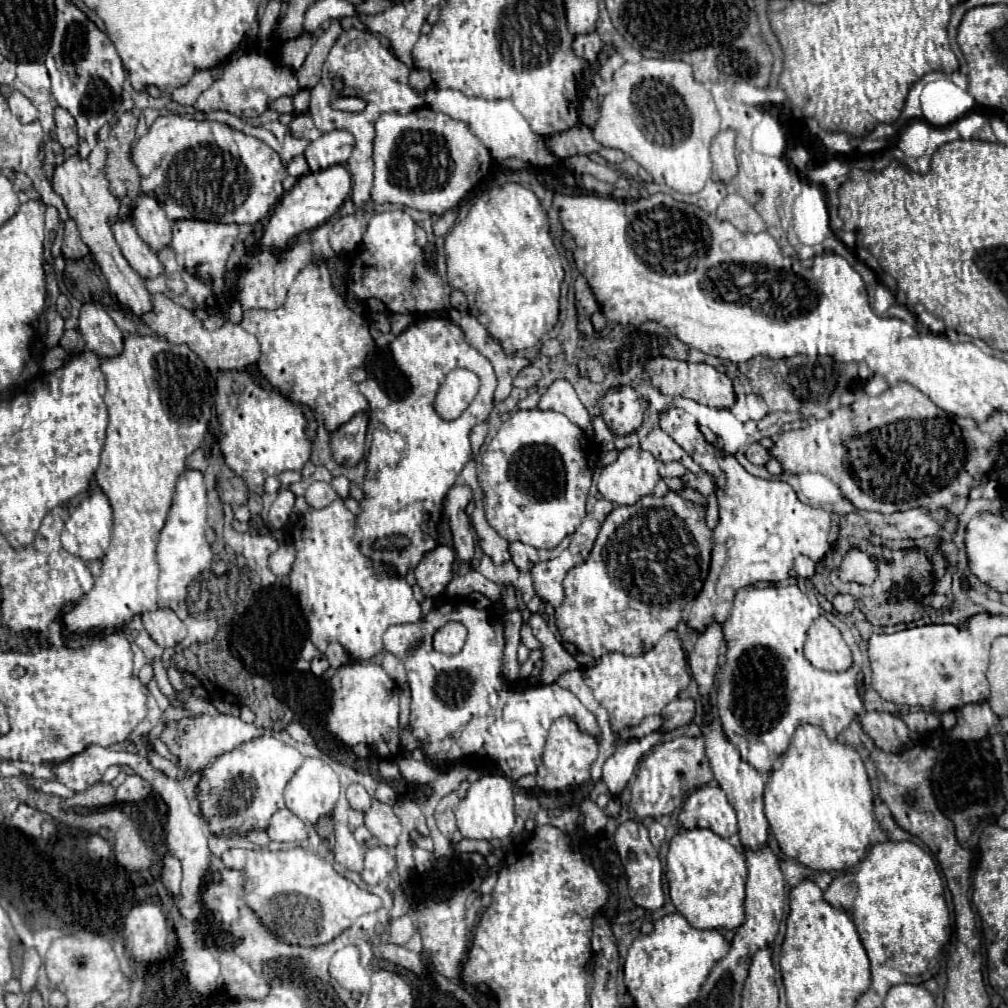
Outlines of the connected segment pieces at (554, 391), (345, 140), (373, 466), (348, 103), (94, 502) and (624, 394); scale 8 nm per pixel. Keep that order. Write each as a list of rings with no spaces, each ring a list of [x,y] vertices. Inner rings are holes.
[[[560,379],[560,381],[554,381],[546,393],[540,397],[538,409],[542,411],[558,411],[562,415],[566,415],[572,423],[576,423],[584,433],[588,433],[590,437],[594,437],[594,431],[592,431],[592,423],[590,423],[590,413],[588,409],[580,403],[574,387],[566,381],[566,379]]]
[[[330,131],[320,135],[304,151],[310,171],[322,171],[330,165],[344,165],[352,153],[354,139],[348,131]]]
[[[434,317],[434,319],[422,319],[414,325],[410,325],[404,333],[400,333],[392,343],[390,343],[392,357],[396,359],[398,369],[406,375],[408,379],[408,393],[396,393],[396,397],[390,397],[374,379],[366,379],[360,383],[362,395],[370,403],[370,413],[376,413],[376,427],[374,427],[374,439],[370,445],[368,453],[368,469],[366,469],[366,479],[364,479],[364,499],[360,501],[362,511],[356,515],[356,543],[368,559],[378,561],[378,563],[388,563],[396,567],[396,573],[406,575],[410,569],[414,569],[420,559],[436,549],[438,545],[438,523],[442,515],[442,501],[448,493],[448,489],[456,485],[456,479],[460,471],[466,467],[466,463],[472,459],[472,447],[470,447],[470,429],[476,423],[482,423],[488,419],[492,411],[492,401],[494,401],[494,389],[496,389],[496,375],[486,357],[482,357],[474,347],[470,347],[464,339],[464,333],[458,325],[450,323],[450,319]],[[464,367],[464,369],[478,369],[480,377],[480,391],[472,401],[472,413],[462,413],[456,421],[444,421],[436,409],[434,409],[434,397],[438,393],[440,383],[448,375],[448,371]],[[390,535],[406,535],[412,543],[402,549],[402,553],[388,553],[388,551],[372,551],[372,541],[380,537],[390,537]]]
[[[338,97],[338,99],[334,99],[334,107],[342,109],[342,111],[362,111],[364,105],[366,103],[358,97]]]
[[[102,491],[86,497],[70,517],[76,523],[74,555],[82,561],[102,559],[110,547],[112,509]]]
[[[628,385],[610,387],[600,399],[600,415],[614,435],[630,435],[642,425],[646,399]]]

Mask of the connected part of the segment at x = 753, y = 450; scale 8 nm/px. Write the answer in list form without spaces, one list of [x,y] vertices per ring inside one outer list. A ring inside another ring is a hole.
[[[752,443],[748,449],[746,449],[746,459],[750,461],[750,463],[754,463],[754,465],[766,465],[766,461],[770,459],[770,455],[768,455],[768,449],[764,449],[762,445],[758,445],[758,443]]]

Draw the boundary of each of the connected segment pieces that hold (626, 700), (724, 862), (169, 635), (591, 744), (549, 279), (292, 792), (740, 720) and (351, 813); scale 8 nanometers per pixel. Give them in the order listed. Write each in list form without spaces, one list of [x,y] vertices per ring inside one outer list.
[[[674,631],[666,633],[664,639],[640,657],[628,657],[620,653],[602,655],[592,669],[582,669],[586,685],[592,689],[596,701],[608,711],[612,731],[620,741],[624,727],[638,725],[650,715],[658,715],[664,705],[674,701],[678,693],[688,687],[690,673],[686,667],[680,639]]]
[[[680,829],[670,839],[666,855],[670,899],[696,929],[738,929],[744,923],[746,875],[744,853],[710,829]]]
[[[158,607],[156,611],[142,615],[144,629],[160,647],[174,647],[186,637],[186,625],[168,607]]]
[[[560,717],[552,723],[546,749],[542,755],[542,763],[536,773],[536,783],[546,791],[562,791],[570,785],[580,785],[590,779],[590,767],[598,757],[598,743],[578,729],[578,725],[570,717]]]
[[[504,183],[484,191],[468,211],[466,219],[446,235],[444,255],[448,285],[464,291],[470,315],[486,327],[490,337],[502,345],[506,355],[518,354],[532,361],[532,347],[542,339],[542,335],[552,331],[558,321],[560,281],[564,279],[564,269],[538,197],[520,183]]]
[[[308,757],[284,791],[286,807],[308,825],[314,825],[322,815],[330,815],[338,795],[340,783],[336,773],[318,757]]]
[[[748,585],[736,593],[734,607],[730,611],[728,621],[724,623],[724,639],[728,645],[726,669],[730,669],[730,677],[722,679],[720,683],[722,695],[718,695],[716,709],[722,721],[722,729],[730,739],[730,743],[740,751],[740,757],[760,773],[772,771],[774,763],[788,749],[788,743],[796,727],[812,723],[822,727],[830,739],[836,739],[864,709],[856,687],[856,677],[860,671],[858,667],[850,667],[848,671],[838,673],[820,671],[814,669],[812,663],[802,653],[806,631],[818,615],[822,615],[822,609],[818,605],[812,605],[796,585],[788,587]]]
[[[348,803],[348,827],[354,832],[360,825],[365,825],[364,817],[366,817],[366,813],[362,813],[362,811],[354,811],[352,807],[350,807],[350,803]]]

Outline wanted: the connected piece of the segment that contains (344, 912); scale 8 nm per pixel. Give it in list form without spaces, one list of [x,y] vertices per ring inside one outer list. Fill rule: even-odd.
[[[302,847],[288,851],[252,851],[230,849],[222,855],[230,869],[244,871],[244,901],[260,917],[260,921],[282,941],[300,947],[316,947],[330,943],[346,931],[360,915],[380,907],[380,897],[360,889],[352,881],[338,875],[320,855]]]

